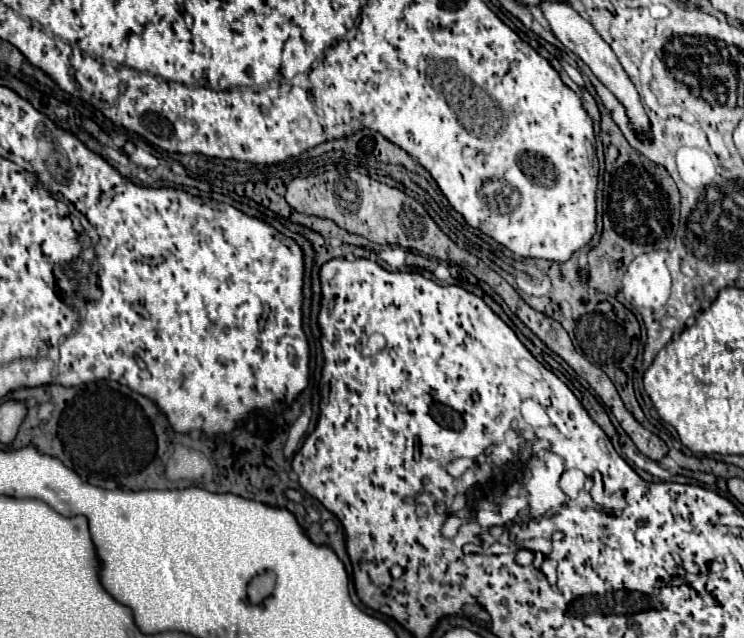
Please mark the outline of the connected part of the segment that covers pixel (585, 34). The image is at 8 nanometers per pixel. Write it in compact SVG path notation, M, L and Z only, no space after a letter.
M540 3L540 9L544 13L544 17L548 19L550 27L552 27L552 33L574 53L578 55L588 67L590 71L616 95L616 99L626 107L626 115L628 115L628 121L630 121L630 129L636 133L636 137L644 143L648 143L652 139L652 133L650 133L650 119L642 107L642 101L640 101L640 95L634 87L634 83L630 81L630 77L626 75L624 67L620 65L618 57L612 53L610 45L596 33L596 29L586 21L582 19L570 5L566 3Z

